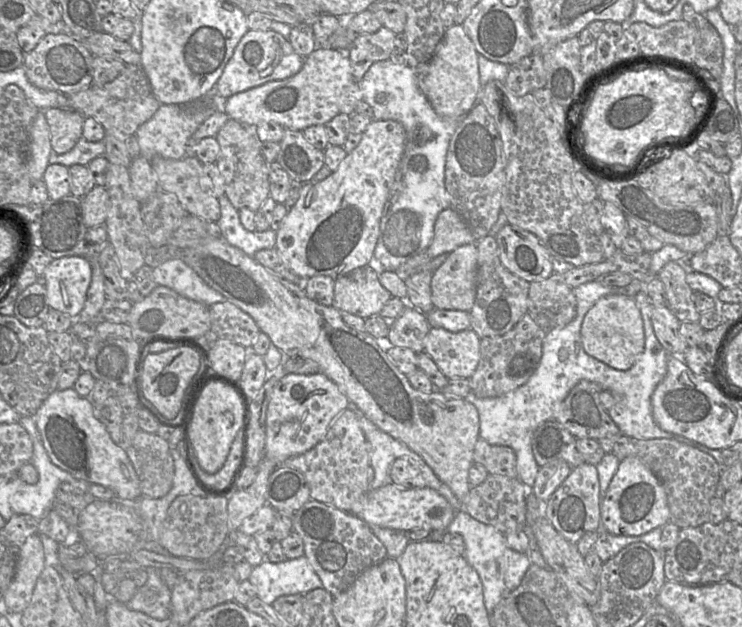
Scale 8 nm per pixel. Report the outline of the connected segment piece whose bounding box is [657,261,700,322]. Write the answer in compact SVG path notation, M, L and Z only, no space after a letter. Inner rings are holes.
M671 261L658 273L666 294L666 305L681 322L698 322L700 313L692 299L693 290L686 282L687 266L682 262Z

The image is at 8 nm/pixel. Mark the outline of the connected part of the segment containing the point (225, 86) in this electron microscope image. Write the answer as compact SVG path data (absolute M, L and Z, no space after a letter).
M271 29L248 30L236 46L231 59L214 87L214 91L208 95L207 104L215 106L216 111L222 111L225 99L270 81L292 77L301 70L303 63L304 58L280 33Z

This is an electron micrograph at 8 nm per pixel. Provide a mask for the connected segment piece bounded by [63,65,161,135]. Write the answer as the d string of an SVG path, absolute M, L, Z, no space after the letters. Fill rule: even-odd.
M126 65L125 69L123 72L112 82L102 86L102 87L94 87L91 86L86 90L79 91L77 93L67 95L68 96L68 108L63 108L63 109L72 109L74 111L79 112L82 114L84 117L92 117L95 119L98 123L100 123L103 128L105 129L106 135L110 133L123 133L126 135L134 135L136 130L145 122L147 122L154 114L155 112L159 109L161 106L160 102L157 100L157 98L154 96L151 86L149 84L148 78L141 67L141 65Z

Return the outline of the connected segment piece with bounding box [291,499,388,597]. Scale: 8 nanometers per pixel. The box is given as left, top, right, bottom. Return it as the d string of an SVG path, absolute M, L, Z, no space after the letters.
M309 500L292 517L293 531L303 540L304 556L334 597L345 591L367 568L388 557L386 547L359 517L329 504Z

